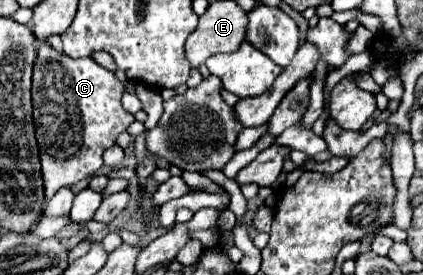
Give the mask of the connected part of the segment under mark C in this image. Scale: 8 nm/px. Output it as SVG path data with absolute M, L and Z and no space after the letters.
M46 43L38 45L32 79L34 125L40 147L44 195L50 199L60 187L92 177L102 167L102 153L112 147L120 133L136 121L122 107L124 85L112 71L96 65L90 57L70 59Z

